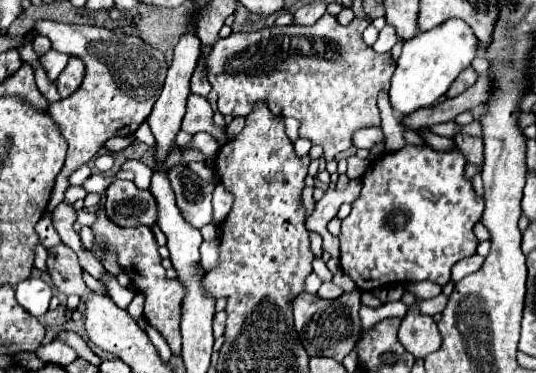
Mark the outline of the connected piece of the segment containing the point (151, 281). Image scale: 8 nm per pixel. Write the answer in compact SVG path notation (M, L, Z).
M97 210L97 222L93 224L93 232L97 236L97 240L113 250L117 254L119 266L123 268L123 272L127 272L131 276L133 286L145 294L145 318L147 322L159 330L159 334L167 340L167 344L171 346L171 350L175 354L181 354L181 298L183 298L183 286L177 280L167 280L165 278L165 268L161 266L161 256L157 252L157 242L153 238L153 232L149 230L149 226L140 225L137 227L124 228L117 224L113 224L111 220L107 220L105 210Z

